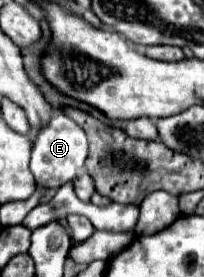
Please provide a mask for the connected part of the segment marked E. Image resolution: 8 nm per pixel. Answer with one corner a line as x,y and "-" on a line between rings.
53,108
51,112
51,120
39,128
33,148
31,148
31,172
35,176
37,186
45,186
45,188
59,188
65,182
73,180
81,170
83,170
83,162
87,158
87,134
85,130
81,130
81,126
71,120
65,112

